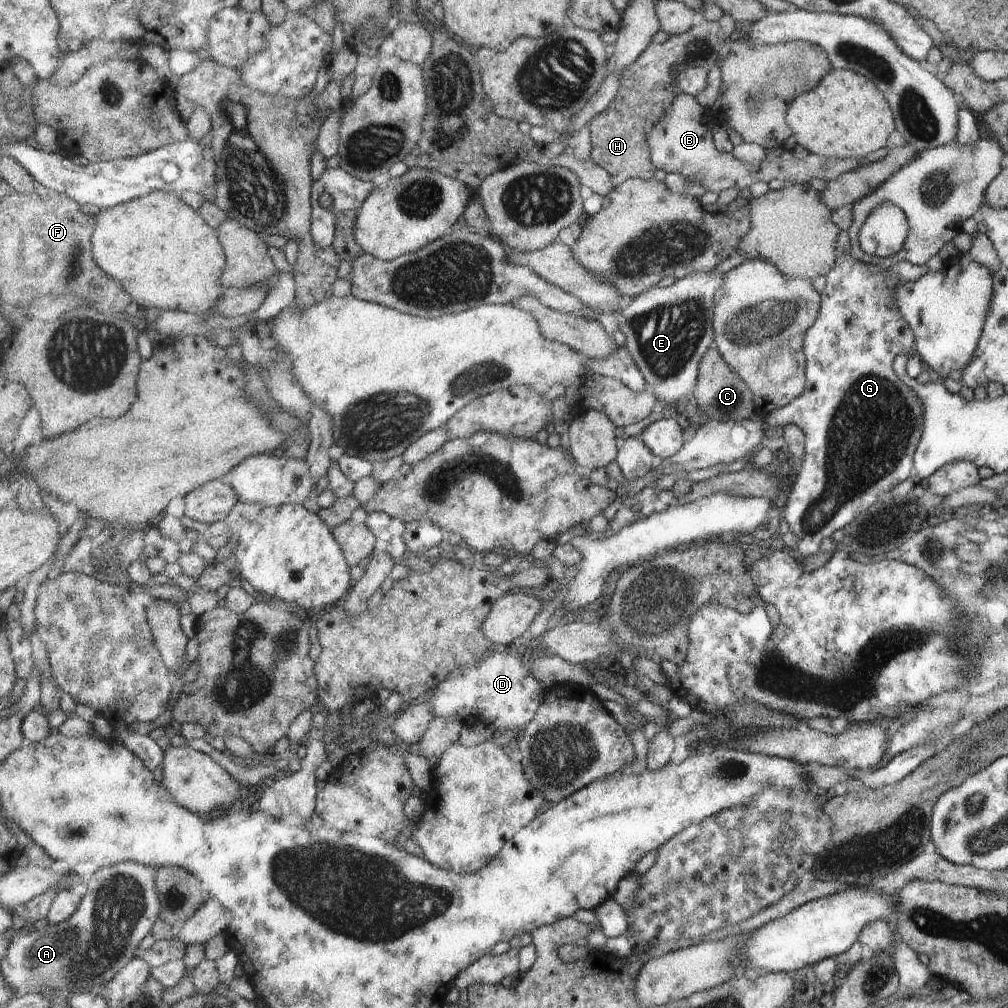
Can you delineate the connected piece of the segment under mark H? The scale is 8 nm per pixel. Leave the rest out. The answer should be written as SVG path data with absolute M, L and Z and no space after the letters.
M727 14L716 21L699 19L689 32L669 37L661 44L651 43L637 62L623 71L621 88L615 100L591 122L592 159L612 176L615 187L632 178L655 178L656 165L652 161L647 134L667 115L673 100L681 93L677 88L677 72L699 66L697 56L713 56L715 62L721 44L731 38L729 34L735 34L733 26L733 18Z

